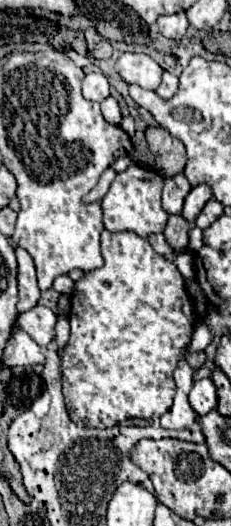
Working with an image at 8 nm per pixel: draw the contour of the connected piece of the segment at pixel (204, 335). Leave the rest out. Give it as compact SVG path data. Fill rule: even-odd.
M198 322L196 330L194 330L194 334L192 334L192 340L190 340L190 344L188 344L188 350L190 350L190 352L202 352L202 350L210 344L210 340L212 340L212 334L210 334L208 326L206 326L204 322Z

